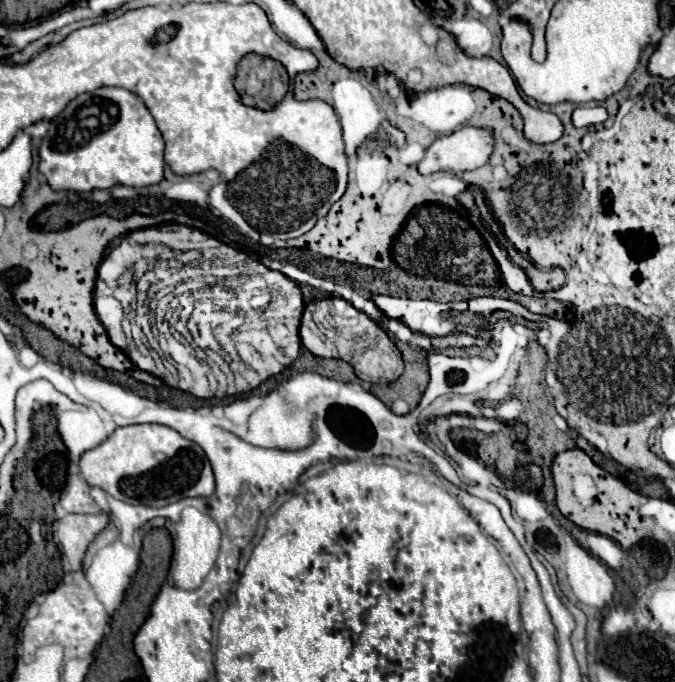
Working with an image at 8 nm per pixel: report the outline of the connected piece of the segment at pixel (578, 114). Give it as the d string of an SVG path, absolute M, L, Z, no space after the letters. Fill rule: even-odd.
M578 106L574 112L572 112L572 124L576 128L582 128L582 126L590 126L590 124L600 124L596 112L592 112L592 108L584 108L584 106Z

